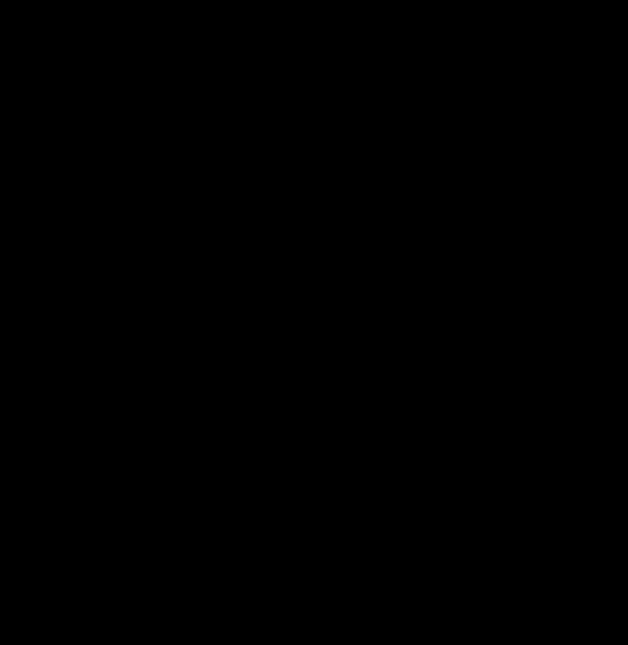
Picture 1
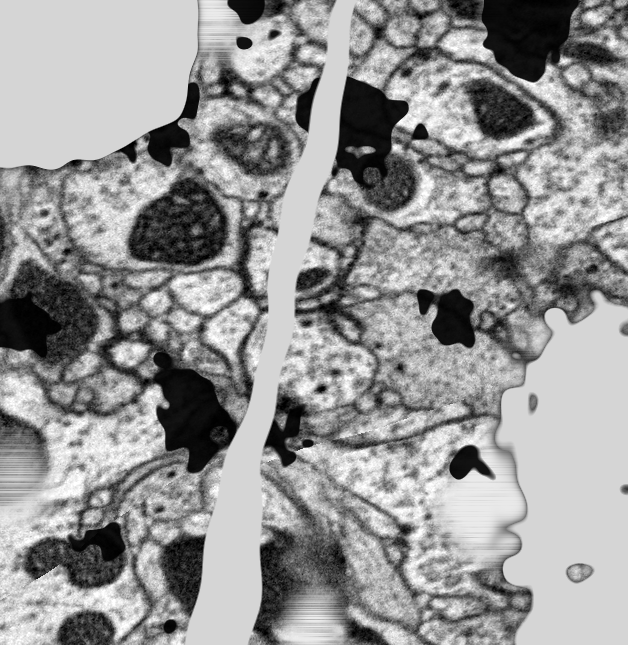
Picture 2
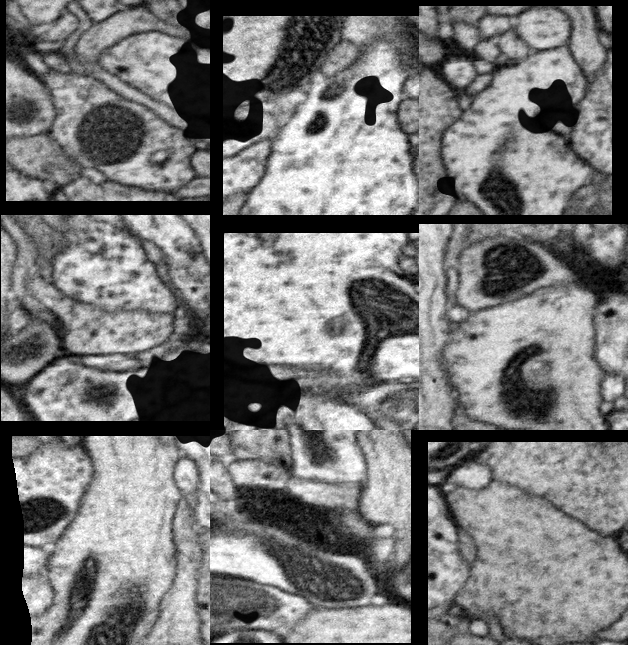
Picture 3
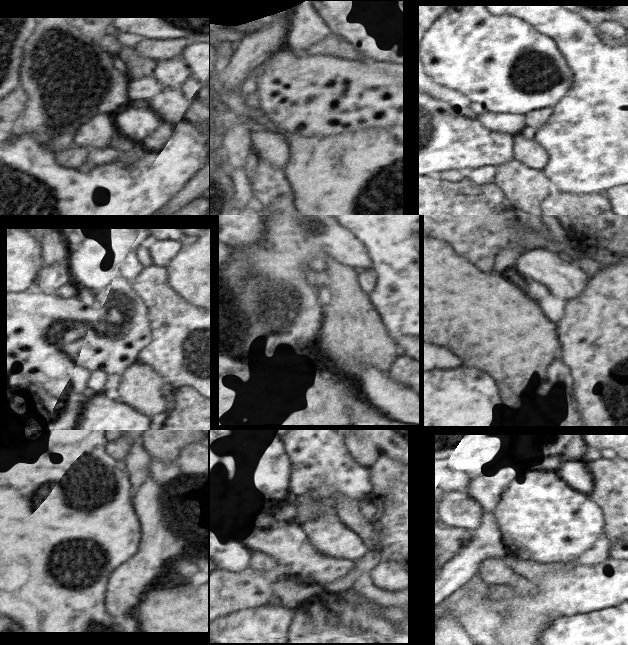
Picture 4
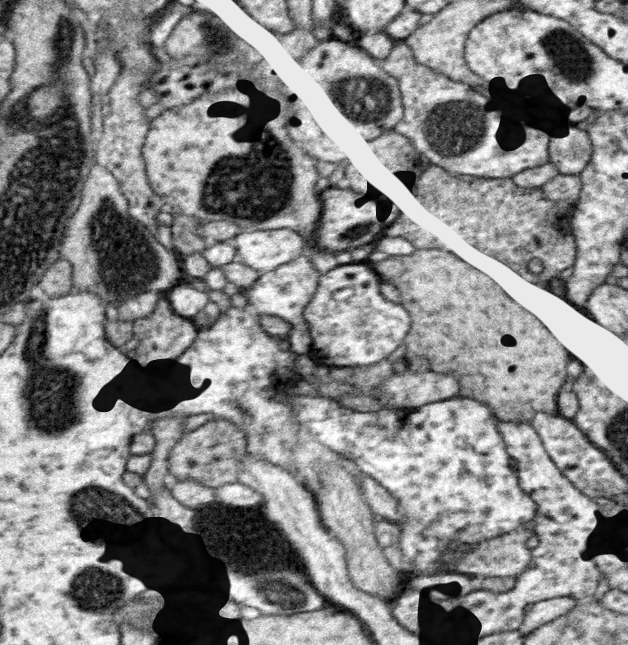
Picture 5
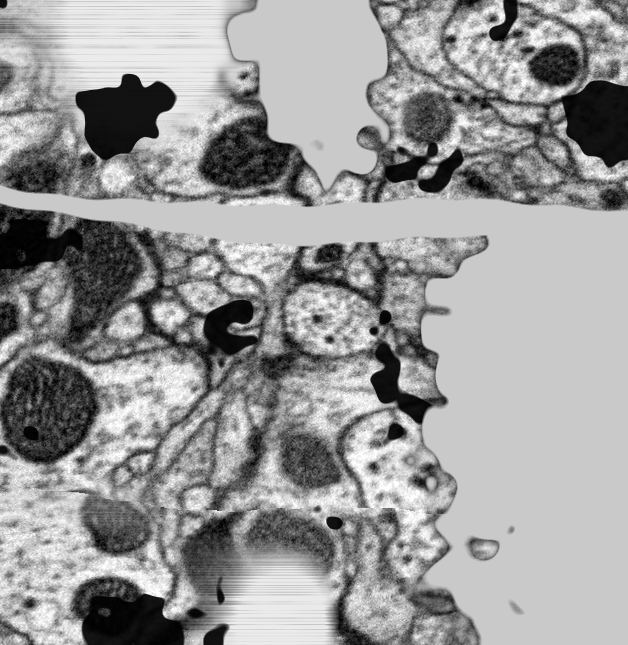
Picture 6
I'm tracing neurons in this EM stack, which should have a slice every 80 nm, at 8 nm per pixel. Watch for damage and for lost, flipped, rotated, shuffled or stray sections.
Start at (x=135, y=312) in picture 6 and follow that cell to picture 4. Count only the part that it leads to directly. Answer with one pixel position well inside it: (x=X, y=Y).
(x=100, y=133)

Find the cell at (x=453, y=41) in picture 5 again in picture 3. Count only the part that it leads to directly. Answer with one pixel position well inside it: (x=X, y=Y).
(x=138, y=19)

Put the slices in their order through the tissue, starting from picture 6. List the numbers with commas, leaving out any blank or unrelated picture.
6, 4, 2, 5, 3

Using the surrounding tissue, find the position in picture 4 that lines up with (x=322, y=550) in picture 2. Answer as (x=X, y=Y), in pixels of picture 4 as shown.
(x=295, y=274)

